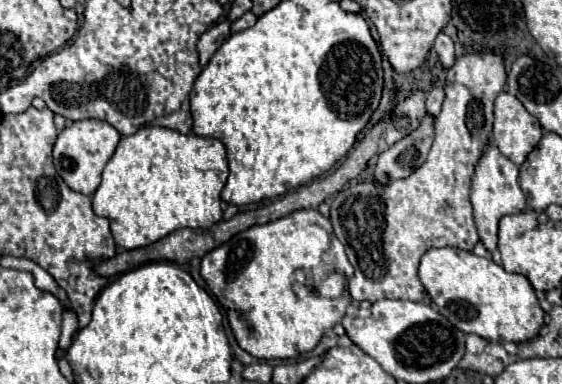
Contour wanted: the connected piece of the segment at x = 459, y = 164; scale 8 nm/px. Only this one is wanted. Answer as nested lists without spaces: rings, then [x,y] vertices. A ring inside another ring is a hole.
[[[490,48],[462,54],[446,74],[446,98],[434,122],[436,136],[428,160],[408,178],[390,180],[388,184],[348,184],[332,198],[330,220],[334,234],[344,244],[348,260],[354,266],[354,276],[348,284],[354,300],[376,302],[380,298],[400,298],[420,302],[426,296],[426,288],[418,278],[424,252],[444,246],[472,252],[478,244],[470,202],[472,176],[490,142],[492,108],[504,84],[504,54]],[[444,206],[452,206],[452,214],[444,214]]]

